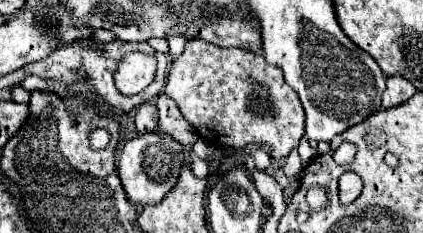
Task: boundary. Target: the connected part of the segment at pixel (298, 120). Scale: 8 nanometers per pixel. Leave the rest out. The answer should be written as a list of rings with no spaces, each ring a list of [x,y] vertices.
[[[189,40],[181,56],[171,60],[167,84],[163,92],[173,98],[183,118],[197,130],[197,134],[217,148],[243,148],[251,142],[265,142],[273,148],[273,158],[281,160],[299,144],[305,134],[305,114],[297,92],[285,82],[279,66],[265,62],[261,54],[245,48],[219,48],[203,40]]]

